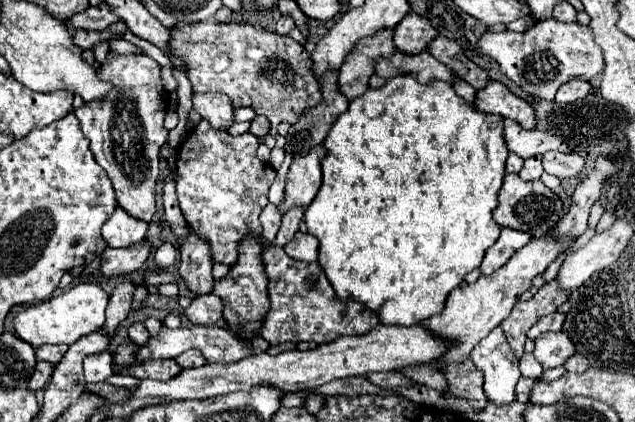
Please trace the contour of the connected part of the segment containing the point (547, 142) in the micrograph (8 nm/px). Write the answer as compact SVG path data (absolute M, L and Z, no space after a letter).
M504 120L504 142L510 152L516 152L522 158L544 154L548 150L570 152L568 144L560 138L554 138L552 134L540 130L524 130L514 120Z

